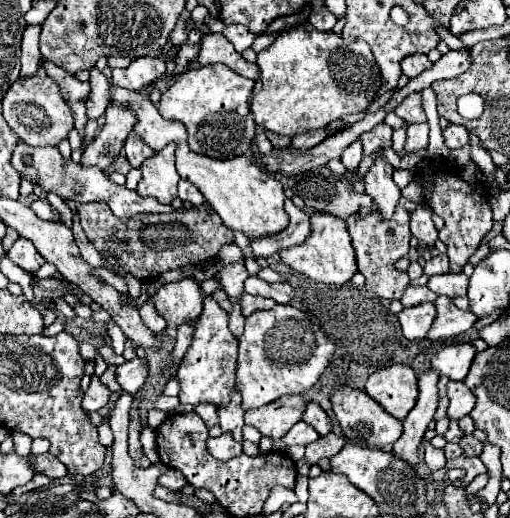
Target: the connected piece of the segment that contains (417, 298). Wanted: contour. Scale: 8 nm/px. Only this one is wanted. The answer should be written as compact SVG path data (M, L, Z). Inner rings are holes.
M408 286L400 298L404 306L416 306L422 302L434 302L436 294L428 286Z

